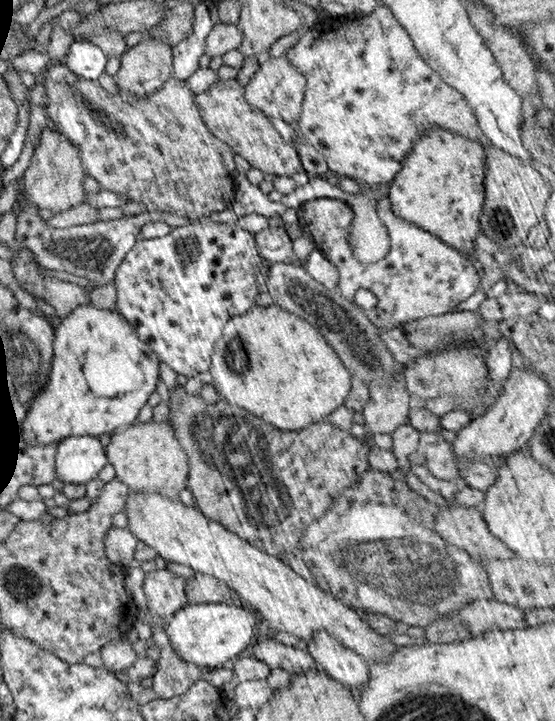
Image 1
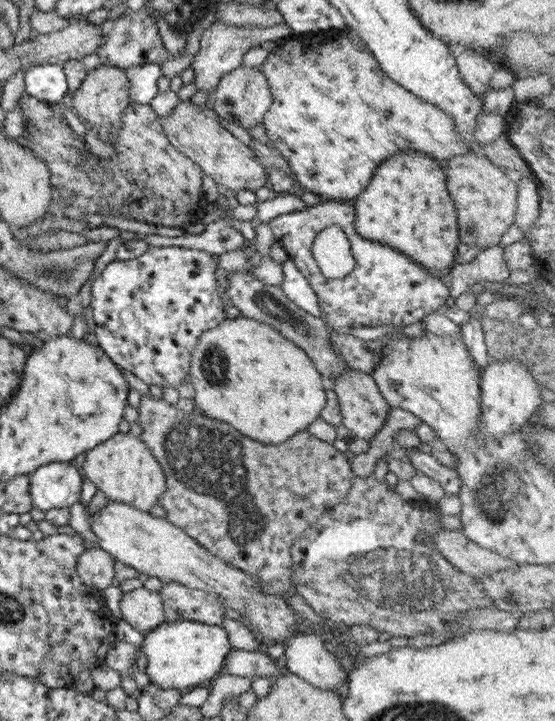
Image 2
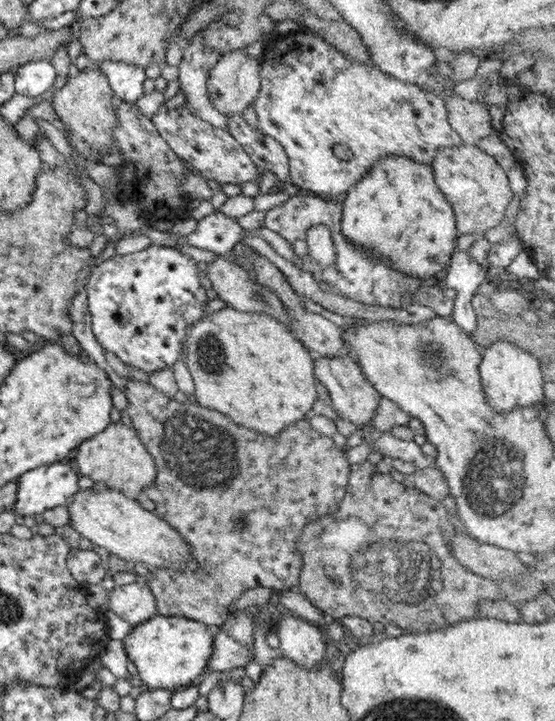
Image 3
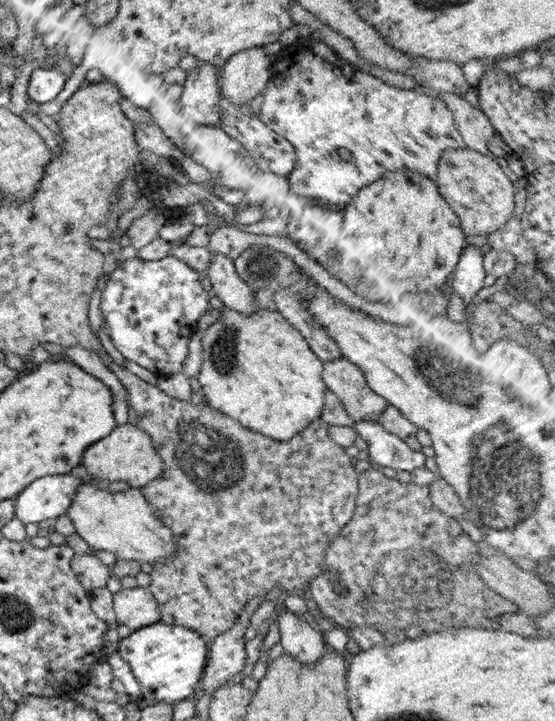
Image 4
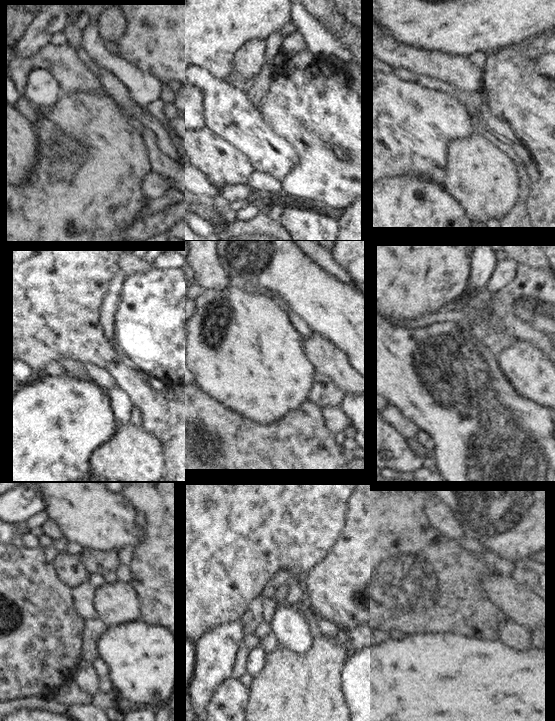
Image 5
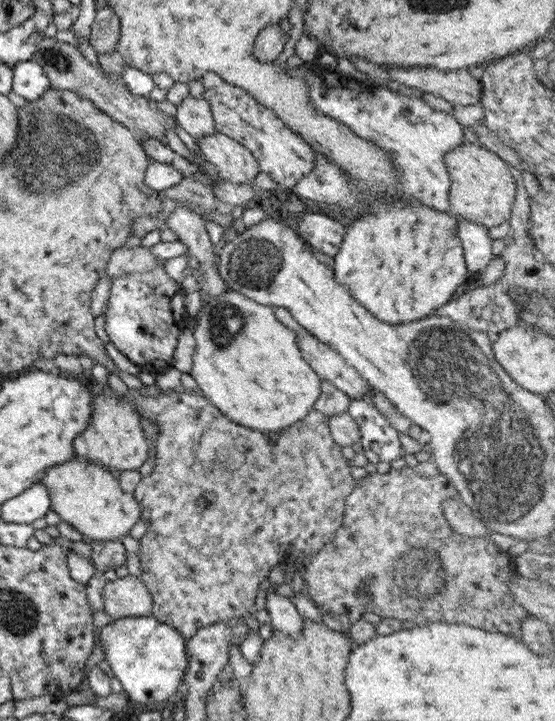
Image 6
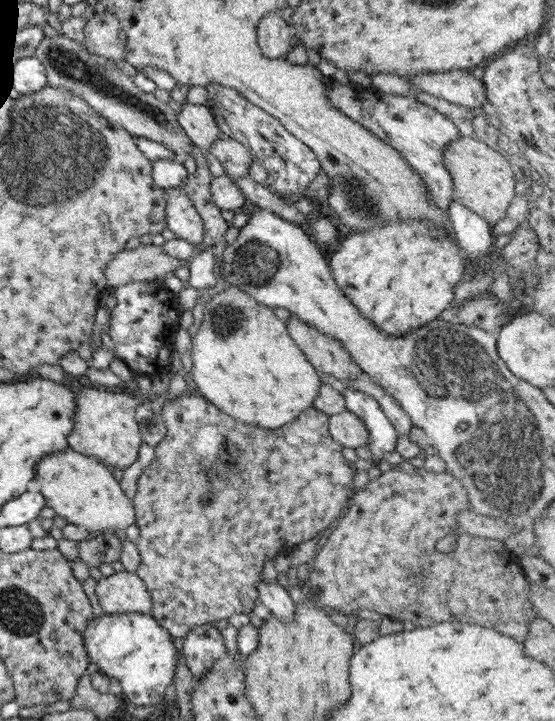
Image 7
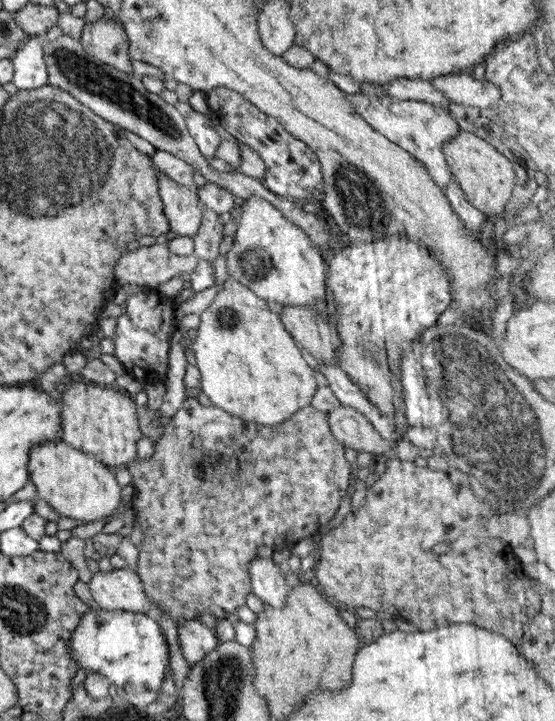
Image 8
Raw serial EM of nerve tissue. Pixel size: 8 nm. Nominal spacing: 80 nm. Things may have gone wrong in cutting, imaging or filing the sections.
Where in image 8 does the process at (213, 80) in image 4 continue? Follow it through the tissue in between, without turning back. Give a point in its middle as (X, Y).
(197, 126)

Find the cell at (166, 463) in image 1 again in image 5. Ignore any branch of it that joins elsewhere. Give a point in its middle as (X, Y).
(133, 455)

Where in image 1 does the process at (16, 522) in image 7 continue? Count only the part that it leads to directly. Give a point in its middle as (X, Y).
(79, 459)

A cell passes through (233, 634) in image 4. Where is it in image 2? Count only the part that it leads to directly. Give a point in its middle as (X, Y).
(238, 663)

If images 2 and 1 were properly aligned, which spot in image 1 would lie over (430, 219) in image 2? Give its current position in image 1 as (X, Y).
(461, 209)

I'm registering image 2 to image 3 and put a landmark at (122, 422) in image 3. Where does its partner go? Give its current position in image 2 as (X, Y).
(128, 426)

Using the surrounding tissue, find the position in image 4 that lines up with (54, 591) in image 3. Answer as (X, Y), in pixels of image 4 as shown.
(62, 597)

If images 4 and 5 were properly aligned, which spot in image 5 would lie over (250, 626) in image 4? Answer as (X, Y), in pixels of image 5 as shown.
(247, 627)

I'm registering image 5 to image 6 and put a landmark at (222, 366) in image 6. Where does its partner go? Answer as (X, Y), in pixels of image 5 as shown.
(215, 354)

